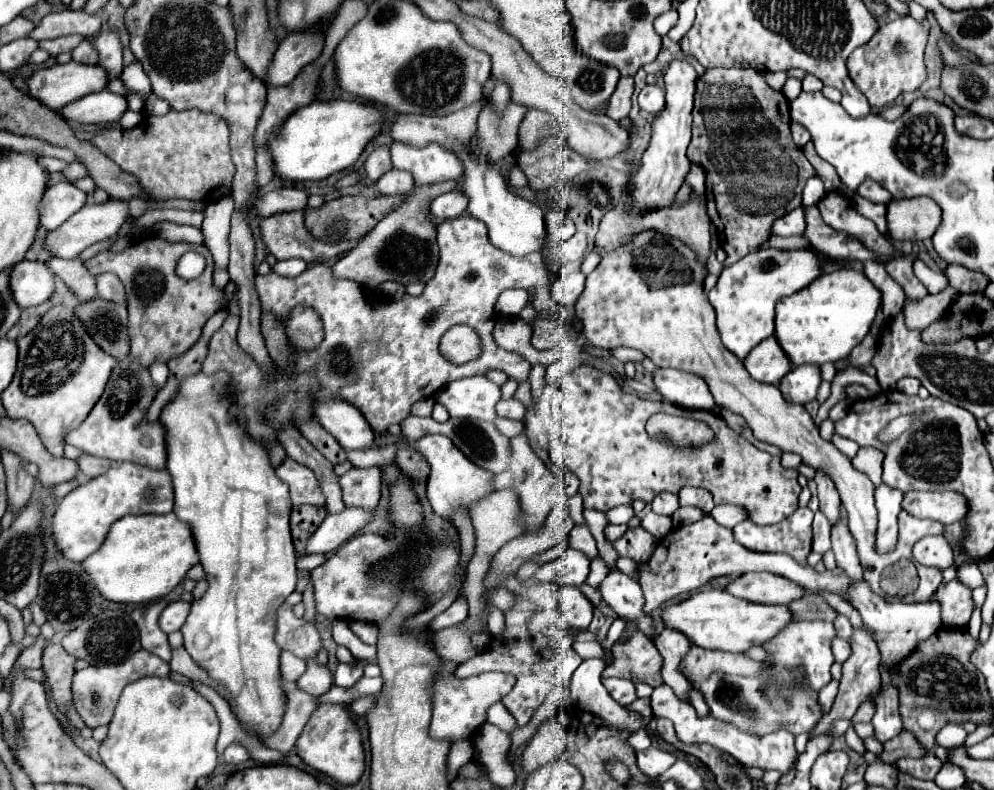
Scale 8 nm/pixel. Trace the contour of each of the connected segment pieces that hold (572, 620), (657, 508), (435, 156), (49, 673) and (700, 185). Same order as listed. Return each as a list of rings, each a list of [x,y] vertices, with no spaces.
[[[562,585],[560,591],[558,591],[558,601],[560,601],[560,611],[562,611],[564,619],[572,627],[586,629],[590,625],[592,613],[594,613],[594,605],[586,599],[586,595],[580,589]]]
[[[660,493],[656,499],[650,503],[652,511],[658,515],[672,515],[680,505],[678,505],[678,495],[674,493]]]
[[[392,143],[392,167],[398,171],[408,171],[414,177],[416,185],[434,185],[444,181],[458,181],[464,173],[464,165],[460,159],[442,149],[436,143],[430,147],[408,147],[404,143]]]
[[[48,645],[42,655],[42,669],[50,683],[52,695],[56,699],[58,709],[64,713],[66,703],[72,701],[72,675],[74,675],[76,657],[68,655],[62,645]]]
[[[692,165],[690,167],[690,171],[686,175],[686,181],[692,185],[692,191],[694,193],[698,193],[698,195],[704,195],[706,193],[706,185],[704,185],[706,175],[704,175],[704,171],[698,165]]]

